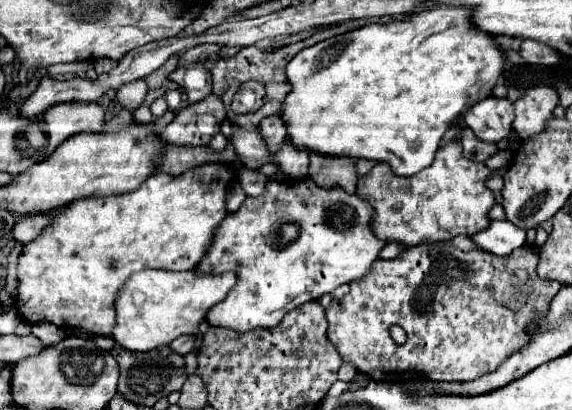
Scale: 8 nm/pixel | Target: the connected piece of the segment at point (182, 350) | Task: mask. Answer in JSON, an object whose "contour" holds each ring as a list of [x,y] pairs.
{"contour":[[[179,336],[177,340],[171,342],[171,348],[179,354],[189,354],[195,348],[195,342],[197,342],[197,336]]]}

